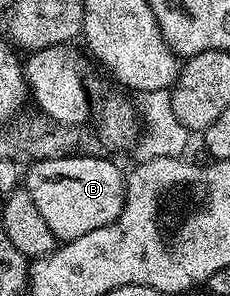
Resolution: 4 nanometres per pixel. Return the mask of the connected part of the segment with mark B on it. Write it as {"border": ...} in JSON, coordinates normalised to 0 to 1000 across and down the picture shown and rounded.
{"border":[[[443,527],[322,530],[274,537],[178,537],[143,547],[109,574],[109,639],[143,662],[161,716],[178,716],[222,780],[261,821],[313,818],[422,770],[457,770],[509,743],[535,713],[535,679],[552,669],[552,622],[539,578],[517,578],[491,551]]]}

